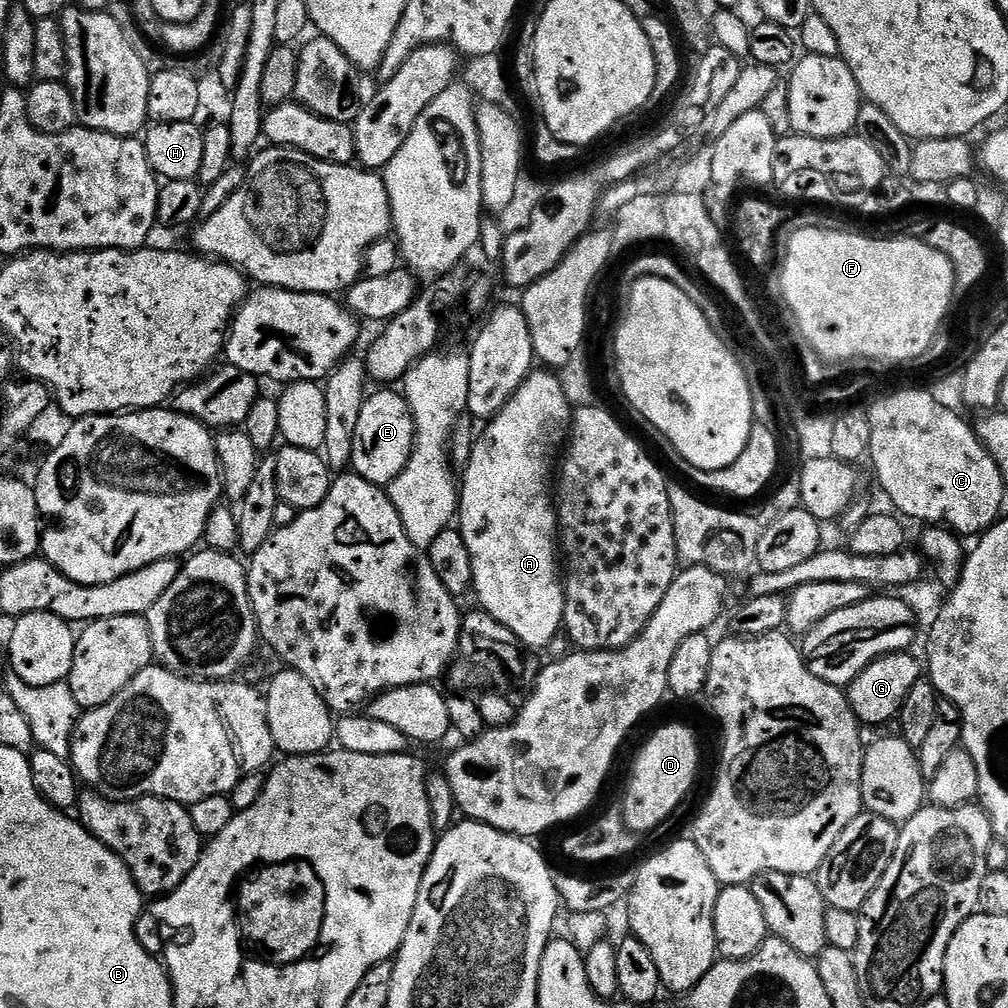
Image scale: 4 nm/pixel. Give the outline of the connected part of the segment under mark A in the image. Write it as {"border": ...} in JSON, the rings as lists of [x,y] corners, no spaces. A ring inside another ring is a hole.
{"border":[[[533,370],[525,378],[520,389],[516,391],[514,398],[510,398],[510,402],[493,420],[487,421],[485,428],[488,429],[485,430],[484,437],[481,435],[475,441],[472,457],[467,468],[463,471],[462,483],[459,485],[458,530],[466,542],[466,550],[470,550],[470,558],[474,566],[474,578],[472,579],[474,596],[480,599],[479,607],[494,618],[498,618],[498,622],[502,622],[502,626],[509,628],[519,638],[521,645],[525,649],[544,648],[559,632],[560,635],[562,632],[564,622],[564,584],[562,583],[561,561],[560,564],[556,561],[556,552],[558,556],[558,508],[554,503],[553,485],[552,488],[548,485],[548,479],[552,476],[552,455],[559,450],[560,443],[562,443],[562,448],[565,441],[569,439],[573,419],[574,407],[566,398],[566,392],[563,390],[563,384],[559,375],[552,370]]]}

